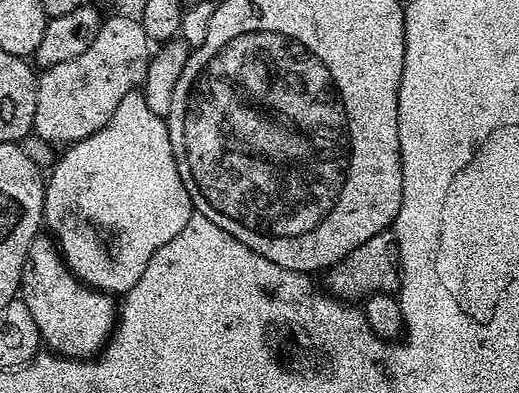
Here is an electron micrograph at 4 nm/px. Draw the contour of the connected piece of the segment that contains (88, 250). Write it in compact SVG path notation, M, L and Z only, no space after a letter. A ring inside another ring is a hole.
M133 92L122 97L104 127L71 143L63 152L60 163L58 158L51 167L52 178L50 174L46 182L43 225L54 239L61 258L81 282L103 294L126 295L142 280L150 256L154 256L162 244L170 244L170 240L186 228L194 213L190 192L186 192L186 184L182 184L174 160L168 123L152 110L143 93Z

